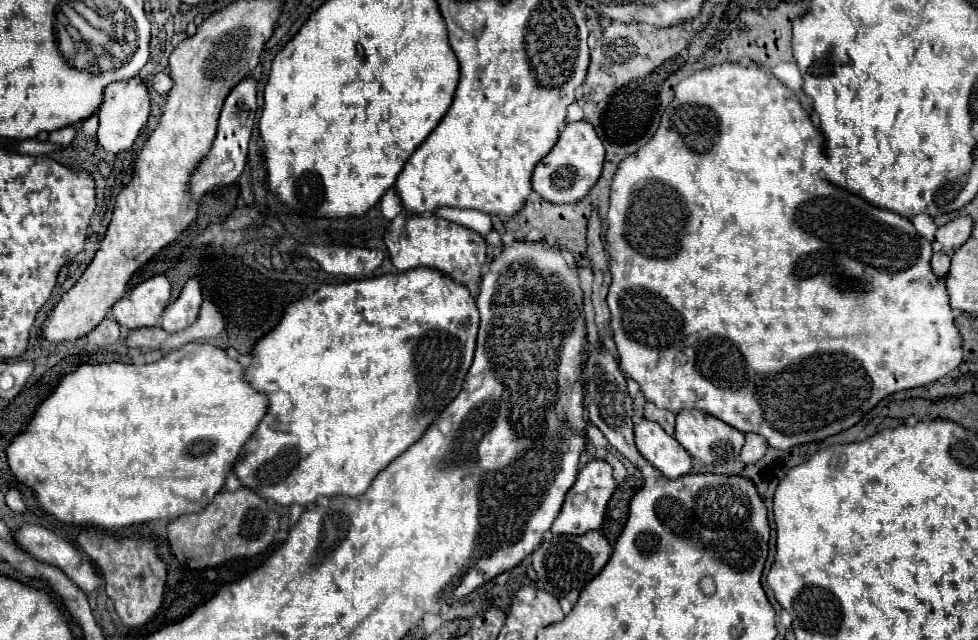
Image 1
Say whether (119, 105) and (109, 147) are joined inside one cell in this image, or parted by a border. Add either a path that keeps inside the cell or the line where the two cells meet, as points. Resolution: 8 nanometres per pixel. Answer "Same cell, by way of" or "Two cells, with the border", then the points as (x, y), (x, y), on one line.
Same cell, by way of (110, 126)

